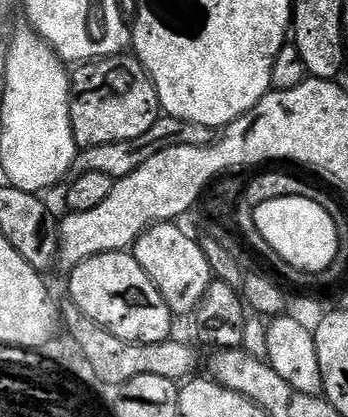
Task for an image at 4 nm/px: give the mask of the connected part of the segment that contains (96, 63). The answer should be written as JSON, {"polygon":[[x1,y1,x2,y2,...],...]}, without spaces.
{"polygon":[[103,56,75,67,70,81,70,120,79,149,140,138,160,119,158,91,137,56]]}

